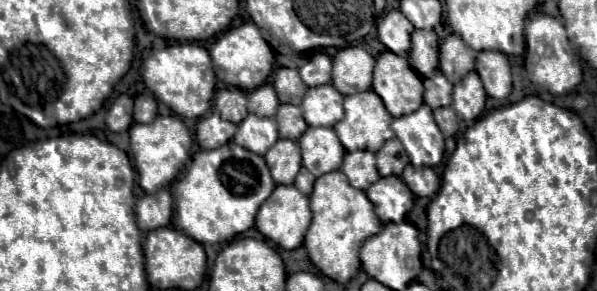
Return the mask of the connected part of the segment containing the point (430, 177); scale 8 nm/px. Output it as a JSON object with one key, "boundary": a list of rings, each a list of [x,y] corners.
{"boundary":[[[406,165],[402,181],[412,189],[416,197],[432,197],[440,188],[440,178],[431,167]]]}

